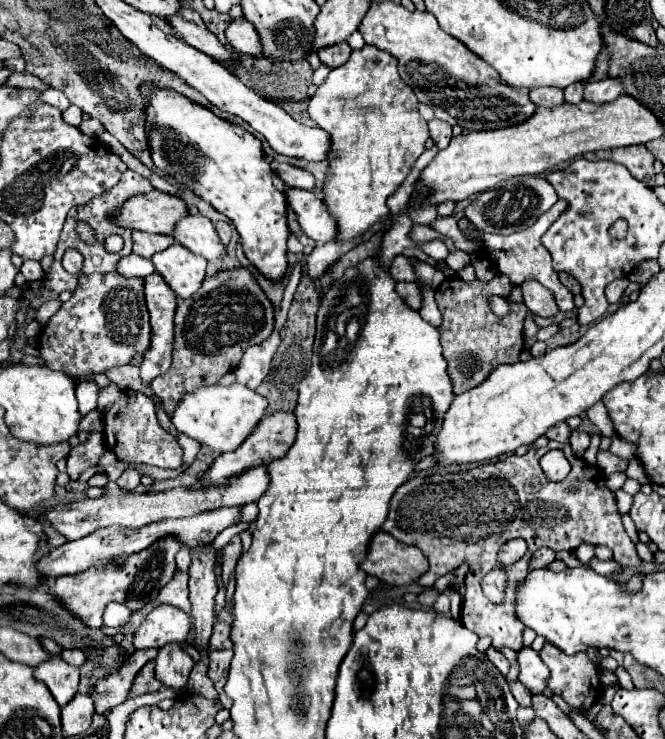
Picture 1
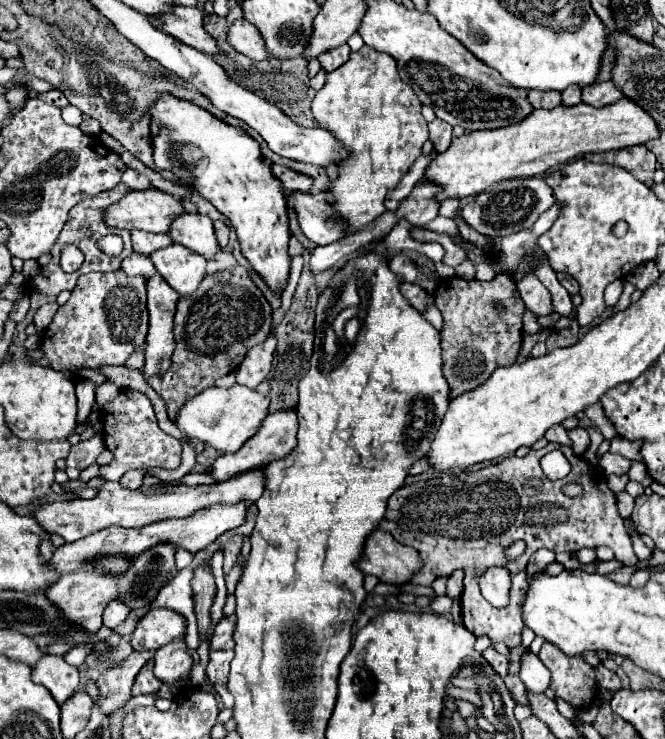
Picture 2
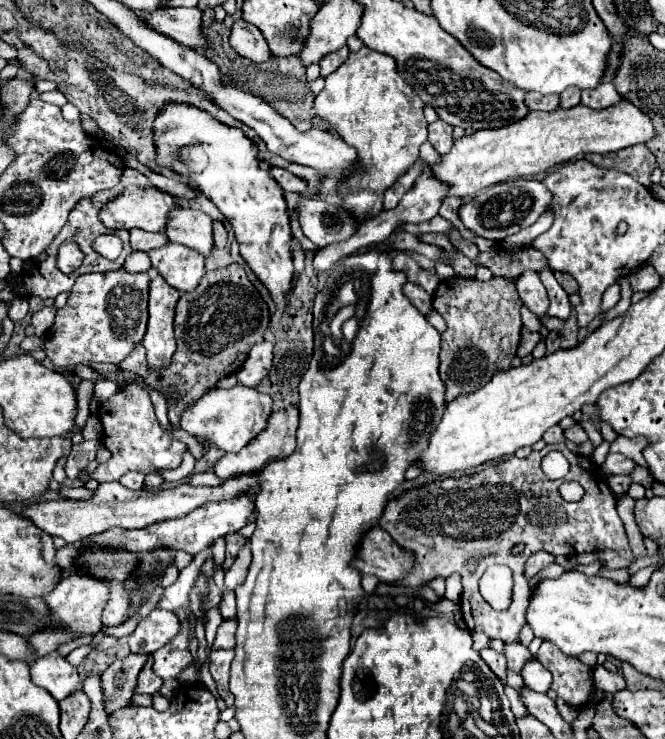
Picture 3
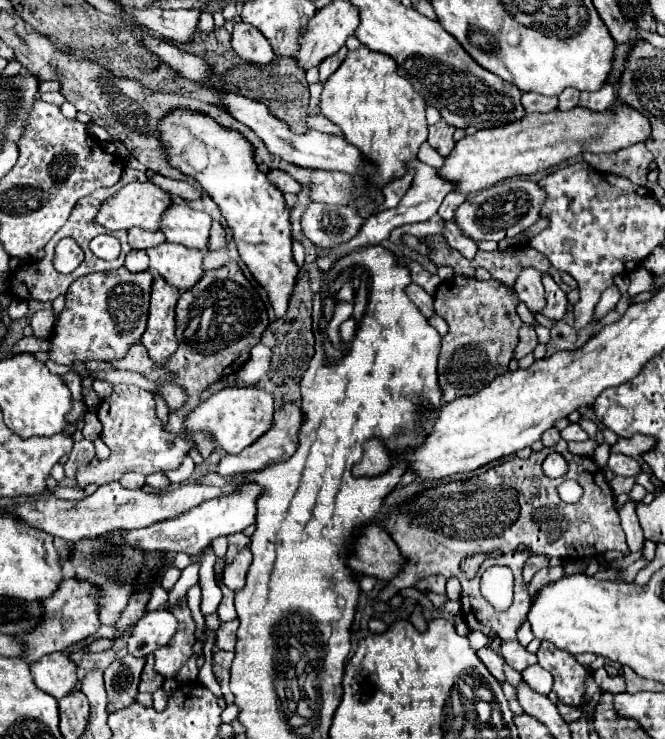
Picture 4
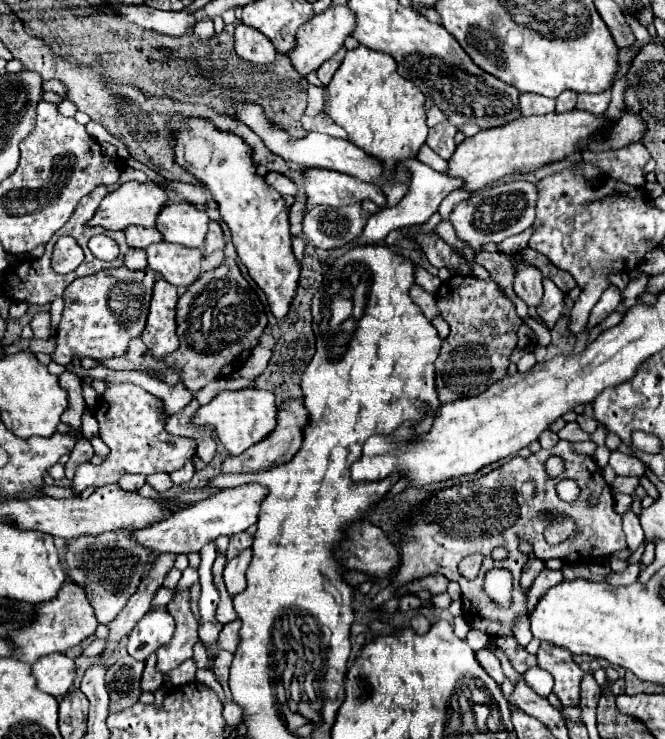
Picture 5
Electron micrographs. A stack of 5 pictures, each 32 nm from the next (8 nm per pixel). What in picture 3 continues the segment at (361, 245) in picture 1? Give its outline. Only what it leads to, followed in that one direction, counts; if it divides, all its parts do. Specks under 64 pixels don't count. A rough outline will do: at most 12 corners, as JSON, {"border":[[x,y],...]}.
{"border":[[368,46],[314,114],[358,154],[336,186],[358,226],[428,140],[424,102]]}

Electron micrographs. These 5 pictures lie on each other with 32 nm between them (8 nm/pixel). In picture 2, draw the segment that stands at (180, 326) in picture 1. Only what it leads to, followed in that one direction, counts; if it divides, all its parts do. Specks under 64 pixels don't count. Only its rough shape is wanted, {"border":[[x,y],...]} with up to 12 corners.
{"border":[[242,266],[178,300],[172,366],[148,380],[170,420],[272,330]]}

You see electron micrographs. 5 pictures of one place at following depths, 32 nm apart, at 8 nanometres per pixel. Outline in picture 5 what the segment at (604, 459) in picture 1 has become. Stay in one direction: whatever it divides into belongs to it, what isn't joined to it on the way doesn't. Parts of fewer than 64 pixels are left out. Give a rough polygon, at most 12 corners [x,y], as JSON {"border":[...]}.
{"border":[[612,452],[608,464],[618,476],[642,476],[638,458]]}

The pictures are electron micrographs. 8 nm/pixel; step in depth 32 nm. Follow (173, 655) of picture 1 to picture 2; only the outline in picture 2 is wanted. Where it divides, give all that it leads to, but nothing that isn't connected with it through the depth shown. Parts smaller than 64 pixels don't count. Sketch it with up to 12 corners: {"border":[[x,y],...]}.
{"border":[[184,638],[156,650],[154,674],[184,686],[194,664]]}

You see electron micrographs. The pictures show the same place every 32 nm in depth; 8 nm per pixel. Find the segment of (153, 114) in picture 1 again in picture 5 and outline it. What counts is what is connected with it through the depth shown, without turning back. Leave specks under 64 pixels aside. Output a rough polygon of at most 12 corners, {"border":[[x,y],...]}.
{"border":[[174,116],[176,164],[214,196],[272,314],[300,264],[284,198],[252,148],[204,118]]}

